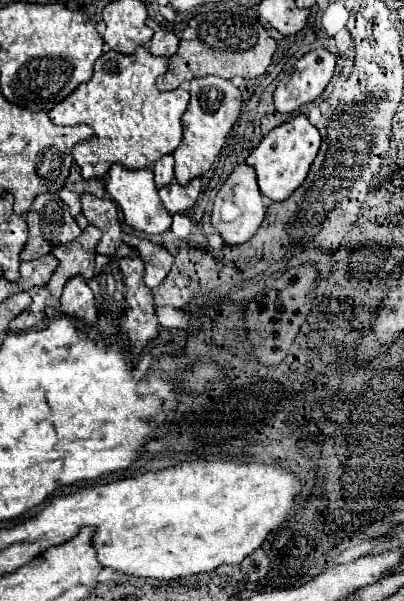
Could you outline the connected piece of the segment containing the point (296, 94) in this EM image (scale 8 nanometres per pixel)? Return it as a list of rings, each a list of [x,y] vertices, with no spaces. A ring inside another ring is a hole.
[[[315,49],[295,63],[295,73],[289,81],[281,81],[273,101],[279,113],[293,113],[299,107],[315,101],[331,81],[335,57],[327,49]]]

